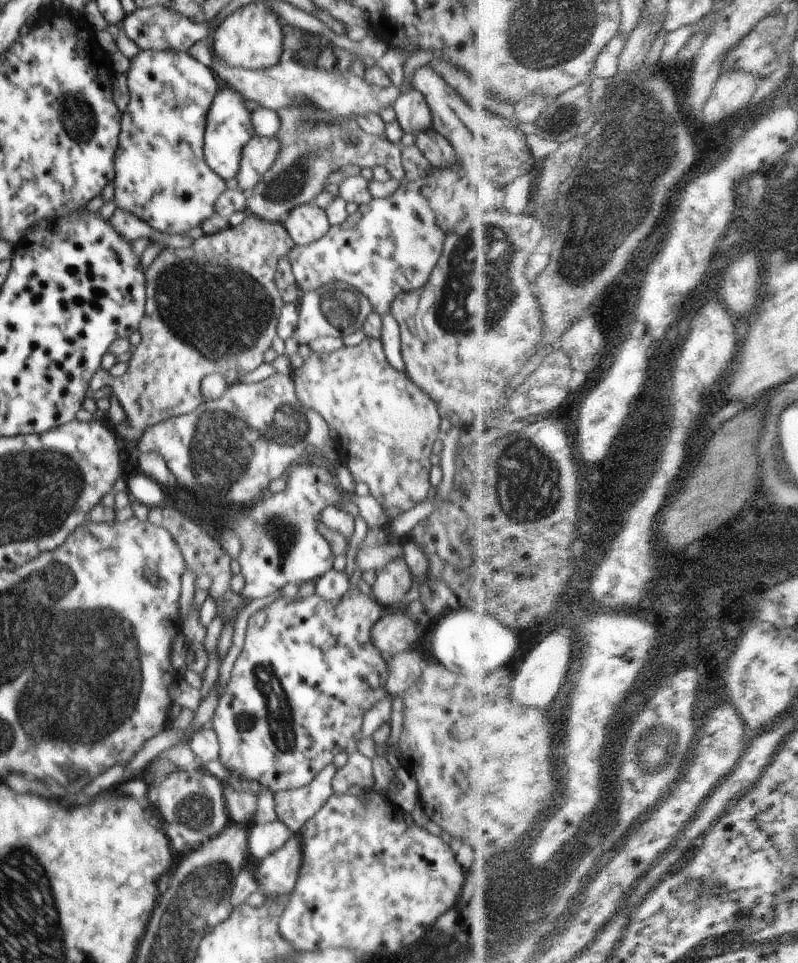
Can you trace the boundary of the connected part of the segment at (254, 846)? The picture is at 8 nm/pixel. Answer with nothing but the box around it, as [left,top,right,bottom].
[248,819,293,860]

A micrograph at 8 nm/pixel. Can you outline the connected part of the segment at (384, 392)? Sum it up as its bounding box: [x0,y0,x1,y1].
[292,337,450,510]

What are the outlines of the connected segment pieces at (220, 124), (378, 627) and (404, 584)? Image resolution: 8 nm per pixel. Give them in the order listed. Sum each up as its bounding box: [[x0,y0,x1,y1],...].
[[204,86,257,181],[370,612,423,654],[372,558,413,606]]

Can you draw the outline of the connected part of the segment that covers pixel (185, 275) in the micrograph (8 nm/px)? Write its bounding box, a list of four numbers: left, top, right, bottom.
[111,213,296,446]

